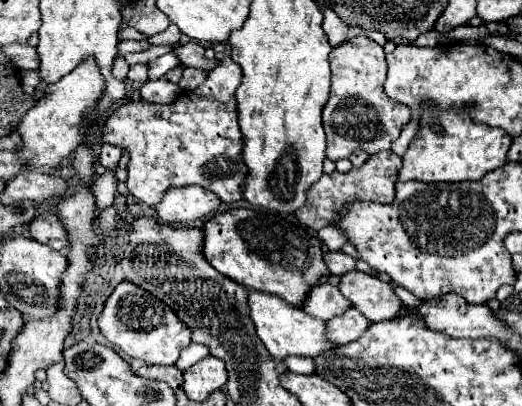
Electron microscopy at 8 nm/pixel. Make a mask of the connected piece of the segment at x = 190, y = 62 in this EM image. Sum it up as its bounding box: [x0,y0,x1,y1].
[173,41,219,69]

